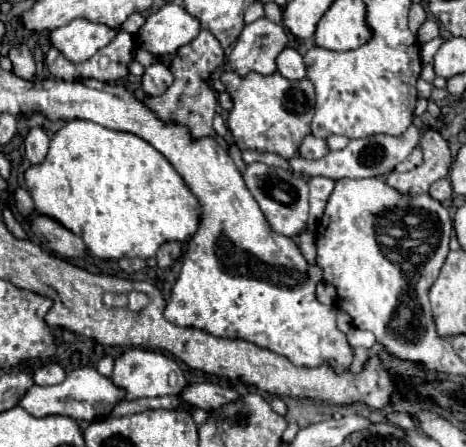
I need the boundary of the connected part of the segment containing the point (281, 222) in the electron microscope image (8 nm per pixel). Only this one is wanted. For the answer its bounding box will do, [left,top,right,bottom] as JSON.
[243,162,309,236]

